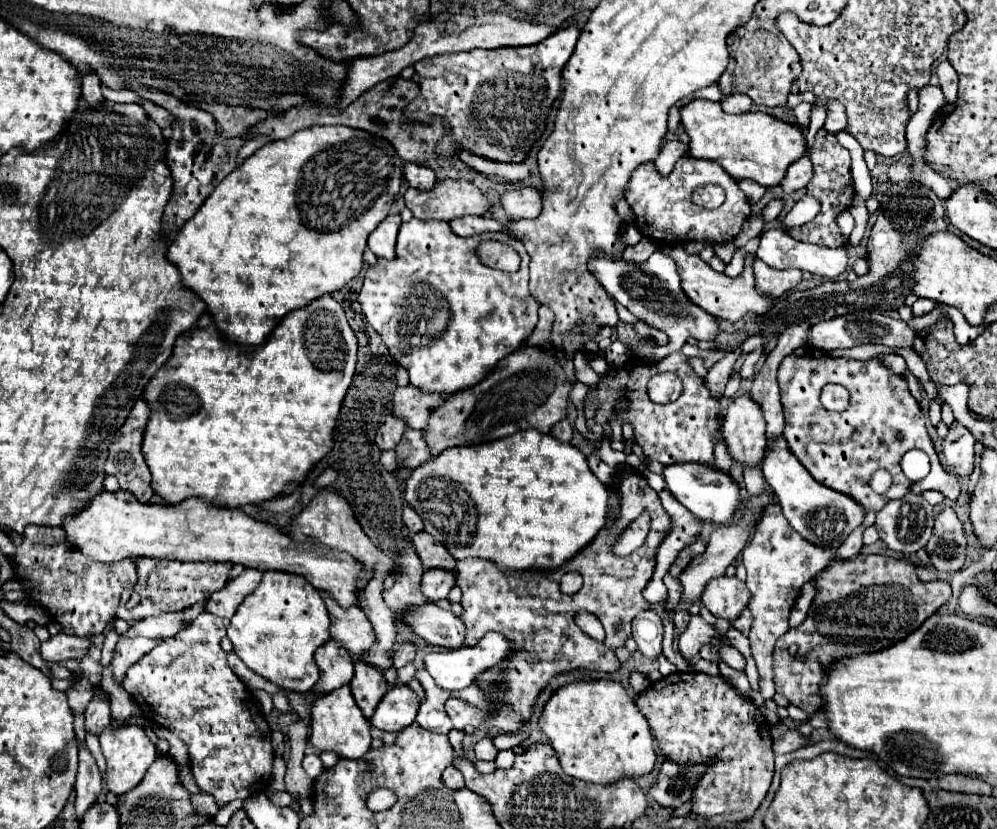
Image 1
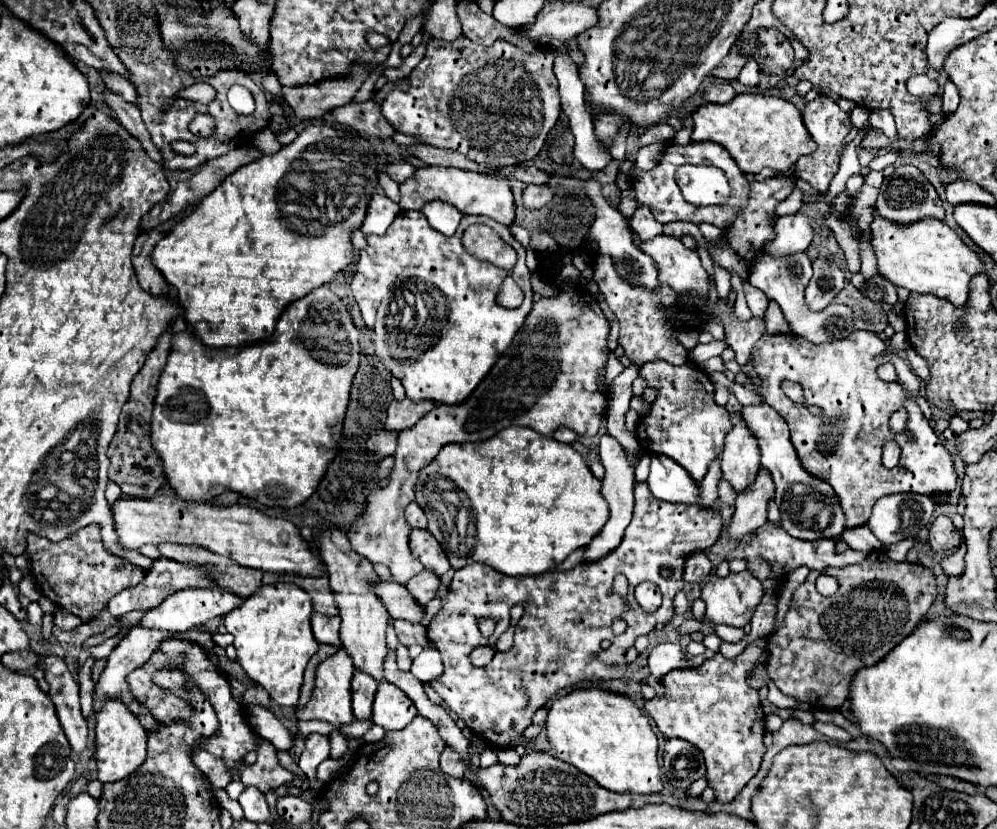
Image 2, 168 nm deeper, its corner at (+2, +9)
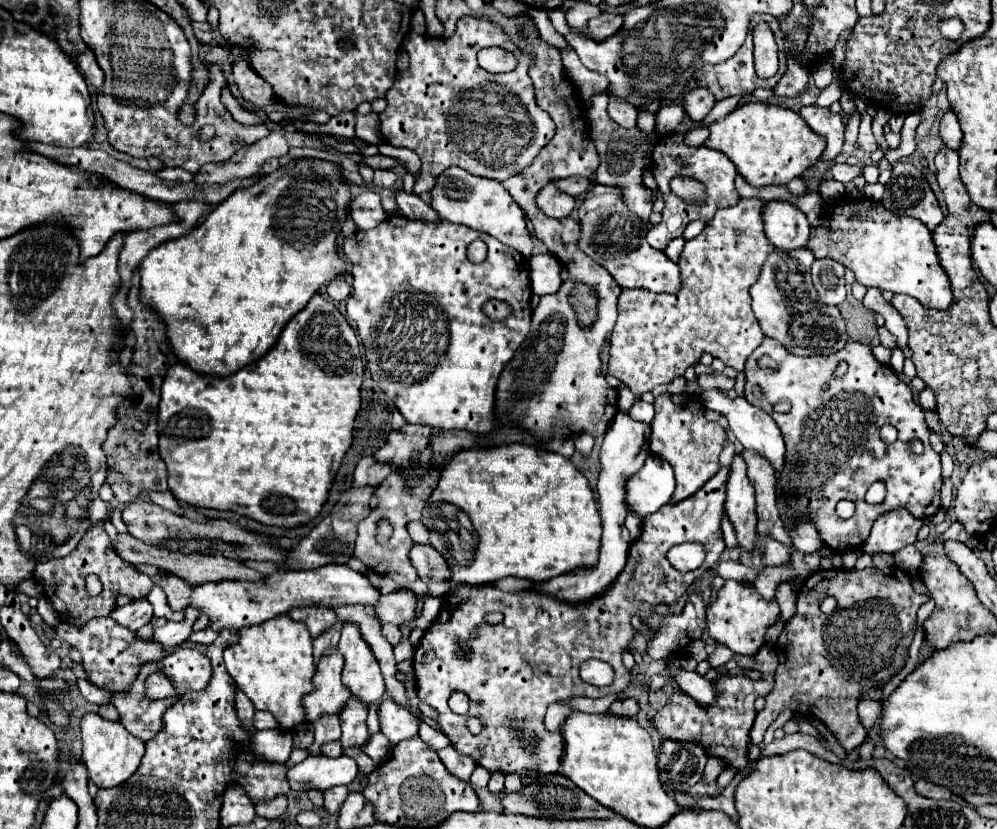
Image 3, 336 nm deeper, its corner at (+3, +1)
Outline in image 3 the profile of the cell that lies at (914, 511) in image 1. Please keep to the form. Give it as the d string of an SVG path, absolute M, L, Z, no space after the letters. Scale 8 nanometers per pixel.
M895 509L875 521L871 535L863 545L863 551L869 555L895 553L907 545L913 545L923 523L923 519L911 517L907 509Z

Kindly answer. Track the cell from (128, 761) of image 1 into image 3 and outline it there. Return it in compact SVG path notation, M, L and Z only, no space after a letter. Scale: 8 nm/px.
M87 713L81 719L81 735L83 735L81 761L85 763L85 767L89 771L89 779L99 789L117 787L117 785L125 783L135 773L135 769L139 767L141 757L145 753L145 743L143 741L133 737L121 723L107 721L97 713Z

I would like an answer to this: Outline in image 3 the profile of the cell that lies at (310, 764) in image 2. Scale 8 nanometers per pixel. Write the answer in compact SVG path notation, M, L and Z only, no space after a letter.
M323 715L315 723L315 743L309 747L311 755L321 755L319 747L327 741L337 741L341 737L341 727L339 727L339 715Z

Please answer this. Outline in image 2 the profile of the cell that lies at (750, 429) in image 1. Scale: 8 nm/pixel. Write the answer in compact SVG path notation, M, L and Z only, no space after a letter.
M742 417L726 435L722 451L722 473L736 493L746 489L760 471L760 447L756 435L748 429Z

